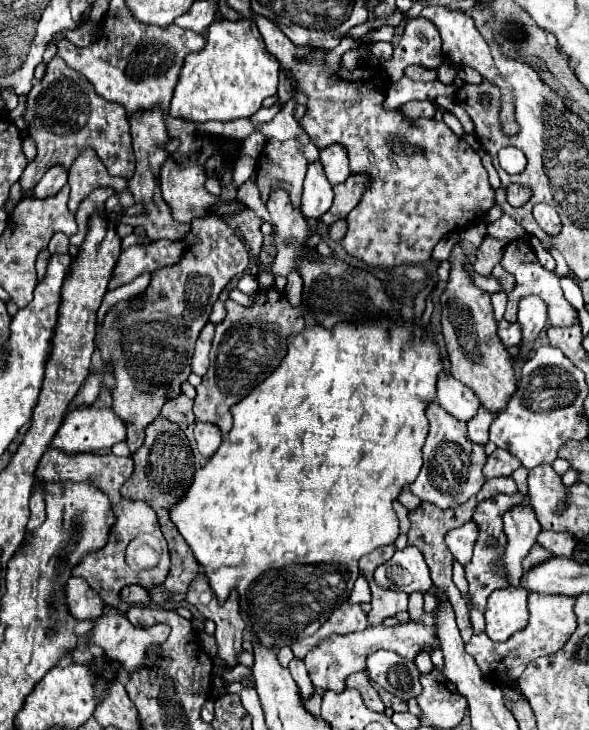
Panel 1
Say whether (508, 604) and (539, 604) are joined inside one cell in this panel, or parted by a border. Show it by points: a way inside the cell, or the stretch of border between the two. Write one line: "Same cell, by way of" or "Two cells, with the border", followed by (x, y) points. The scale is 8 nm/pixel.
Two cells, with the border (484, 632), (493, 641), (505, 642), (515, 633), (524, 629), (529, 620), (527, 599), (530, 592)

